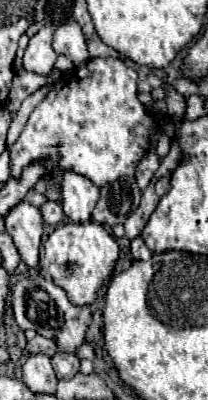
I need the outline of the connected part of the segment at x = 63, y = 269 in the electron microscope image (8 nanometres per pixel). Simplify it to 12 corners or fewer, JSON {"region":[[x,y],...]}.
{"region":[[60,224],[44,242],[54,284],[92,304],[120,256],[102,224]]}

